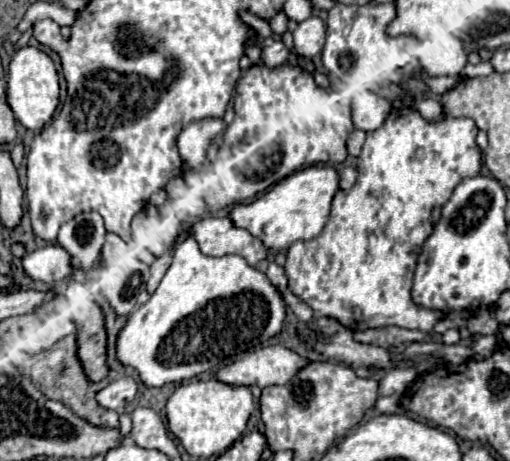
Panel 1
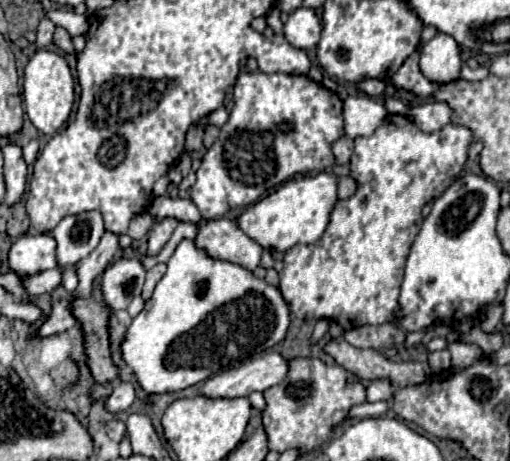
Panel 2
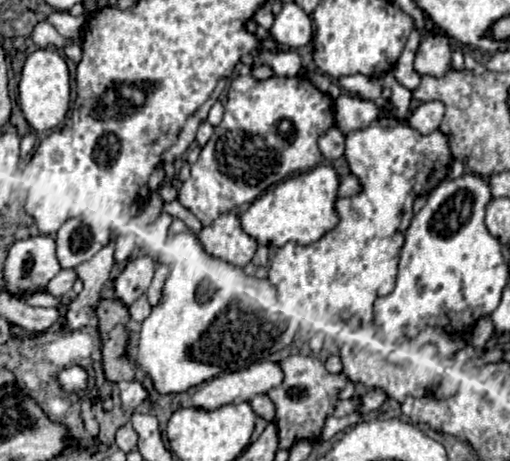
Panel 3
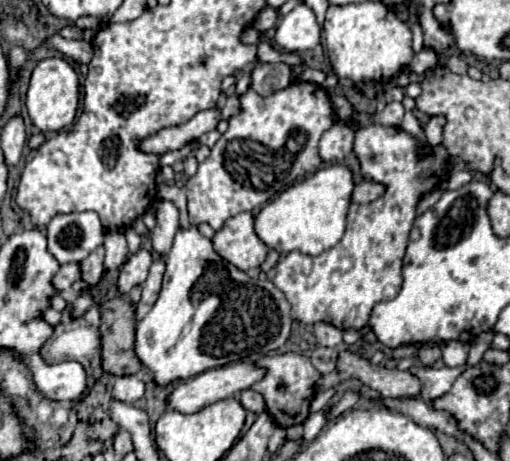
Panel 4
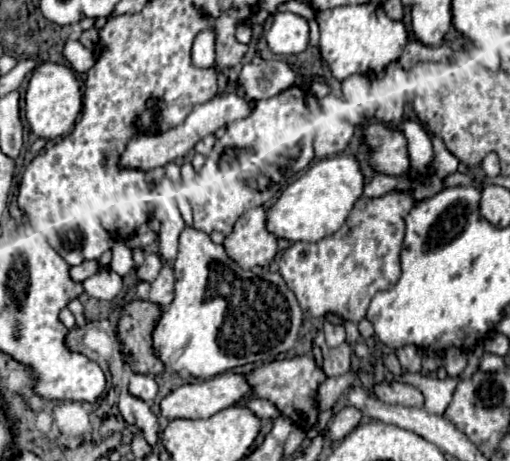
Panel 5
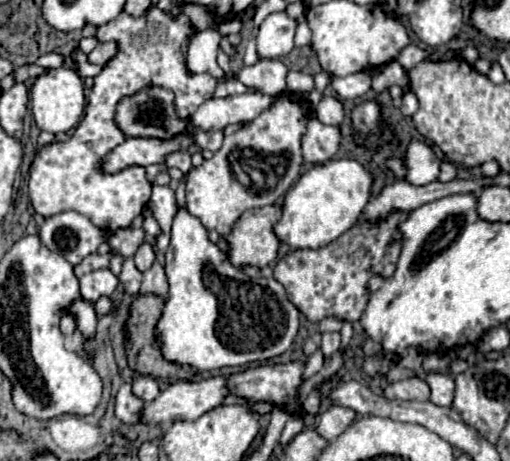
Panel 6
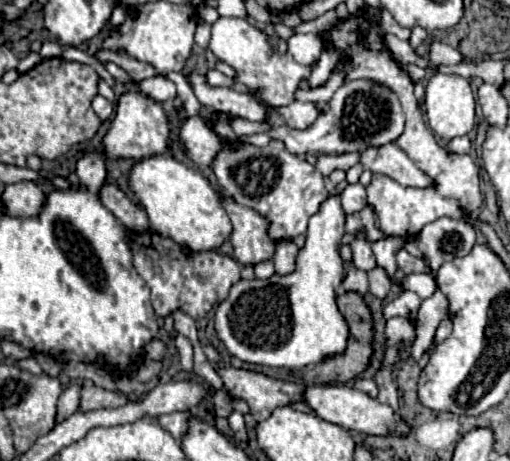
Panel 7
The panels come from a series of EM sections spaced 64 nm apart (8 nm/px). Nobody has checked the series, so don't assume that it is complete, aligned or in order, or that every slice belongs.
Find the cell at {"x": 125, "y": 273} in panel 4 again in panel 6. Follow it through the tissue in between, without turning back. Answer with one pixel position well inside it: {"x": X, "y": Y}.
{"x": 144, "y": 258}

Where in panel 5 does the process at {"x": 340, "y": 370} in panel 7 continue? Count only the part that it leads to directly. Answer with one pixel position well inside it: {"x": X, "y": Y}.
{"x": 140, "y": 315}

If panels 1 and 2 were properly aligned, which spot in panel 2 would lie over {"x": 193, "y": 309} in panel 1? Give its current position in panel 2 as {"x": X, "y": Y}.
{"x": 191, "y": 321}

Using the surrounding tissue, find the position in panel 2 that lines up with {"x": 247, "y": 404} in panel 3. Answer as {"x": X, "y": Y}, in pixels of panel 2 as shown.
{"x": 241, "y": 402}

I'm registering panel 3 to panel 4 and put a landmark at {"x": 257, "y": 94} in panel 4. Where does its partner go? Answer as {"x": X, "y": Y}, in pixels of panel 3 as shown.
{"x": 250, "y": 90}

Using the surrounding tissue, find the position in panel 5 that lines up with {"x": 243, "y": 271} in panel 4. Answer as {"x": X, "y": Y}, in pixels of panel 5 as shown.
{"x": 250, "y": 267}

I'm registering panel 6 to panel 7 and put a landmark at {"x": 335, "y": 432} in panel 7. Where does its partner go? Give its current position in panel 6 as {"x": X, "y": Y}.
{"x": 181, "y": 430}

